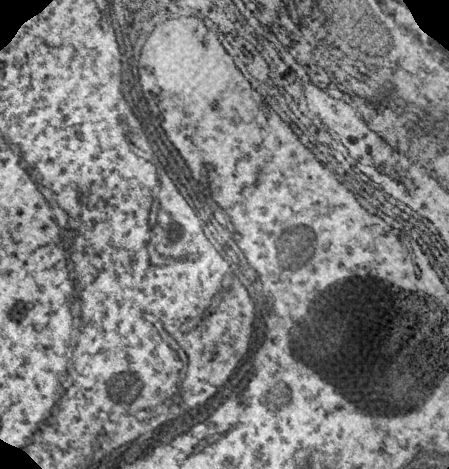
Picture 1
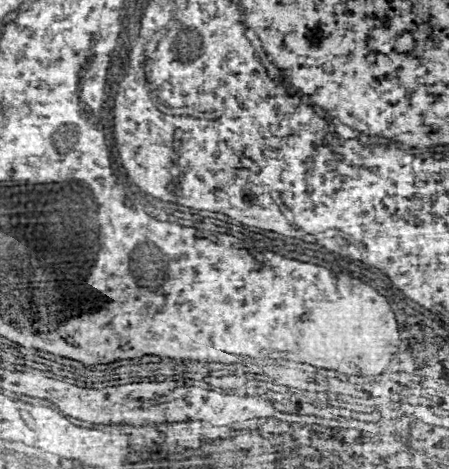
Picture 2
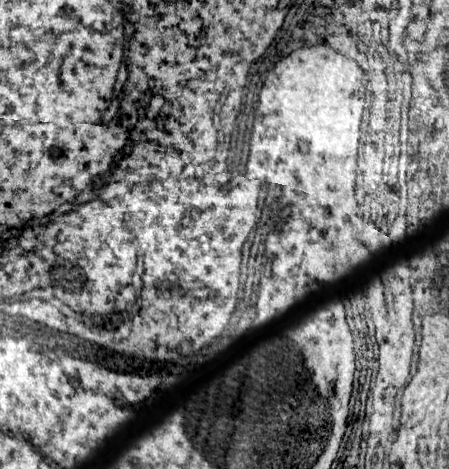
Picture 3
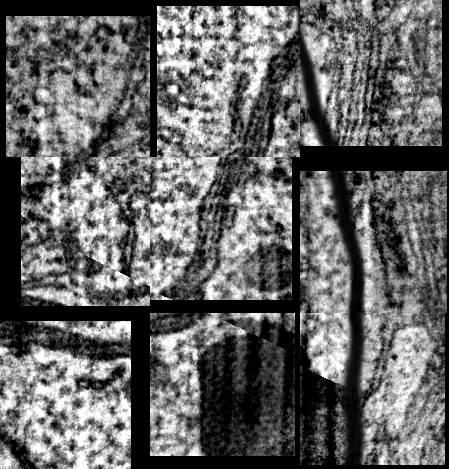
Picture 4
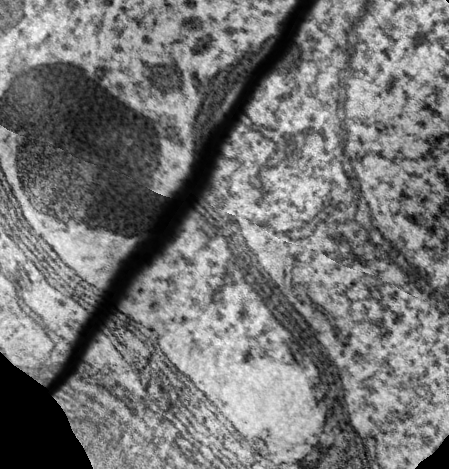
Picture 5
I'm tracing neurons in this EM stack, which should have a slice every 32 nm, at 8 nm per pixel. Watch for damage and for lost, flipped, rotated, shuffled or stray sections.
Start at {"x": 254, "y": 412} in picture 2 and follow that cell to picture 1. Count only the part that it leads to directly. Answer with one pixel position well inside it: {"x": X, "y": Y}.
{"x": 341, "y": 117}

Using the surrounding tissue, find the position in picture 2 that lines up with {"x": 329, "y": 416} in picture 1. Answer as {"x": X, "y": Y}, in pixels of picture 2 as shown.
{"x": 12, "y": 159}

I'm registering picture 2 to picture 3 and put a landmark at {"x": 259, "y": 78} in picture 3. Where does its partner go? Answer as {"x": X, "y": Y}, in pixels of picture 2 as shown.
{"x": 370, "y": 280}

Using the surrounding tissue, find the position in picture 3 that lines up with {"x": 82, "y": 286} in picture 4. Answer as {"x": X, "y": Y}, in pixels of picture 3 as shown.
{"x": 67, "y": 303}

